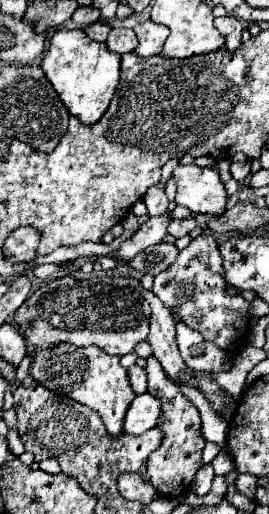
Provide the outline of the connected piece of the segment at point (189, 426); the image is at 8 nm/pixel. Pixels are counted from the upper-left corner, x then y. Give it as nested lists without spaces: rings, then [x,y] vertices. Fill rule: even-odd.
[[[155,356],[147,358],[145,370],[147,370],[147,376],[149,376],[149,392],[153,396],[157,396],[163,404],[163,416],[159,416],[159,428],[165,434],[163,444],[147,458],[147,464],[145,464],[147,466],[147,478],[159,490],[159,494],[179,496],[189,488],[189,484],[195,478],[195,472],[203,466],[201,450],[205,446],[205,438],[199,434],[199,426],[201,426],[199,410],[181,394],[179,386],[165,376],[165,372],[163,372],[159,360],[155,360]]]

